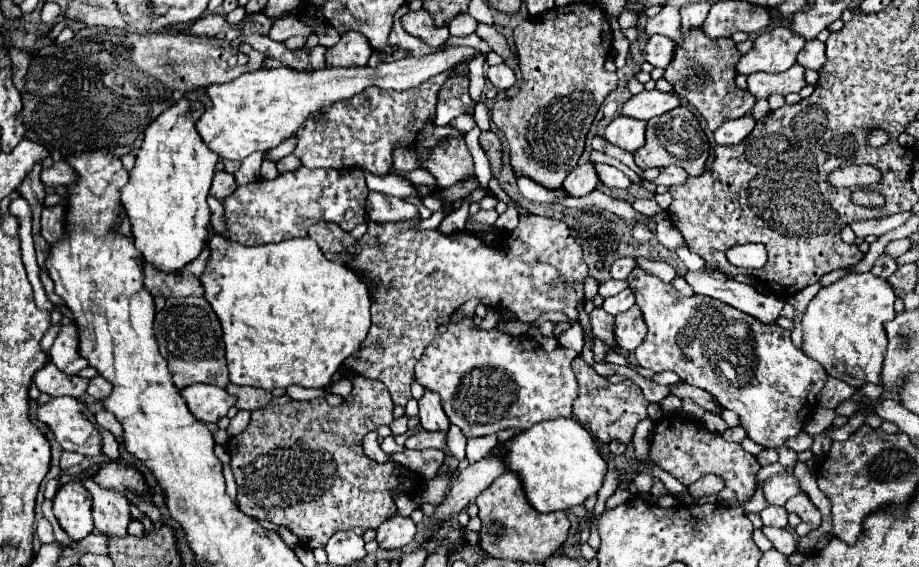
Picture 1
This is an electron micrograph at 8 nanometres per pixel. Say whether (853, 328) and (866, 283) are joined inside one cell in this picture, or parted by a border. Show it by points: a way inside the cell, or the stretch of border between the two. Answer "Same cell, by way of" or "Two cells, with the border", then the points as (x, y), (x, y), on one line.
Same cell, by way of (862, 306)

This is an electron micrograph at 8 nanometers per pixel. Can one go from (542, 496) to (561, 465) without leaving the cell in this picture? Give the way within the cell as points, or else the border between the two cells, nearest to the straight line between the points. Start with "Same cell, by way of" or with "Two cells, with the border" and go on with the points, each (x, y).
Same cell, by way of (557, 483)

